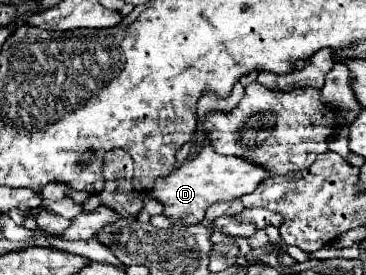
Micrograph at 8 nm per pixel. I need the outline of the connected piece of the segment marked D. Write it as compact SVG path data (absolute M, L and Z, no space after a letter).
M202 145L202 149L188 161L184 161L180 167L176 167L170 175L164 179L154 181L154 187L146 193L150 199L156 199L164 205L162 215L166 215L172 225L198 225L204 221L206 209L218 201L234 201L242 195L252 193L258 183L268 179L270 173L262 167L248 163L246 159L238 157L226 157L218 155L212 145Z

